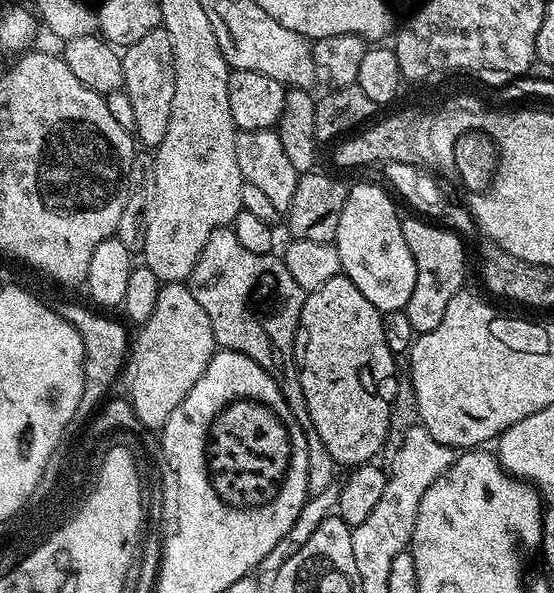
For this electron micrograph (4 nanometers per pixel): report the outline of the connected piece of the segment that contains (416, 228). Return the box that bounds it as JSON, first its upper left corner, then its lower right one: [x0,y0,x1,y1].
[402,217,467,335]

